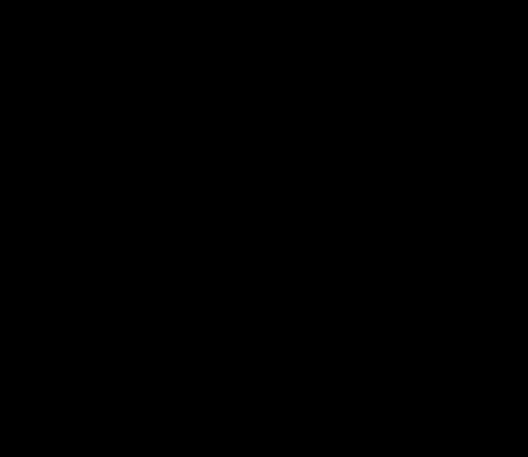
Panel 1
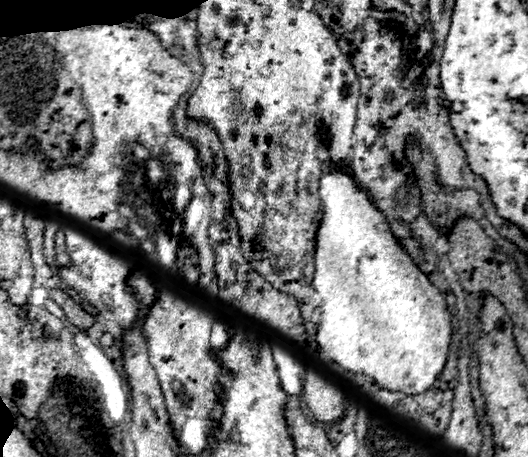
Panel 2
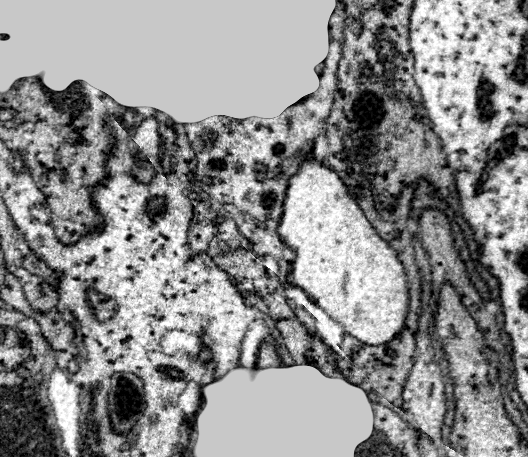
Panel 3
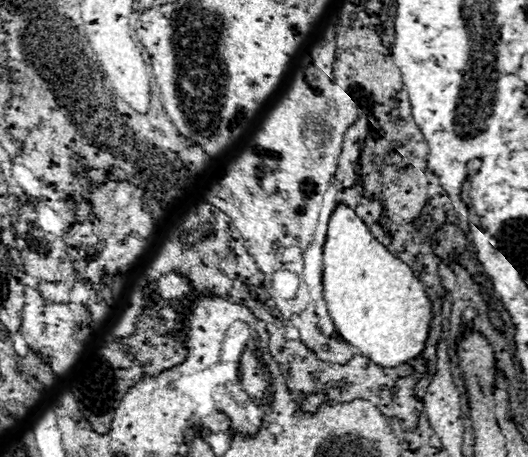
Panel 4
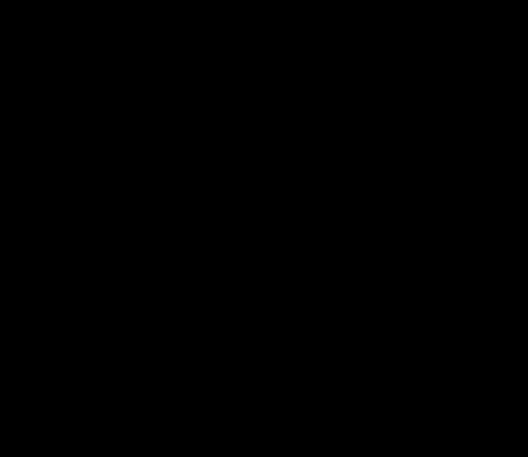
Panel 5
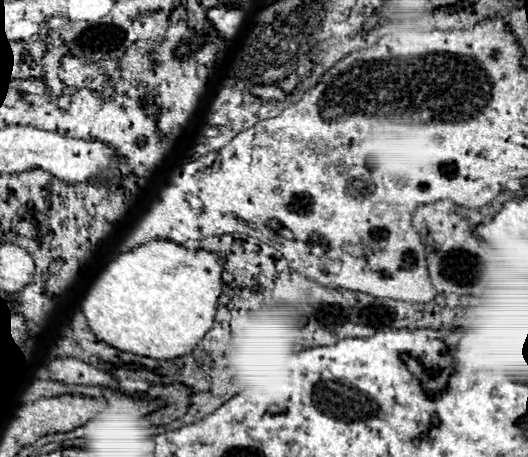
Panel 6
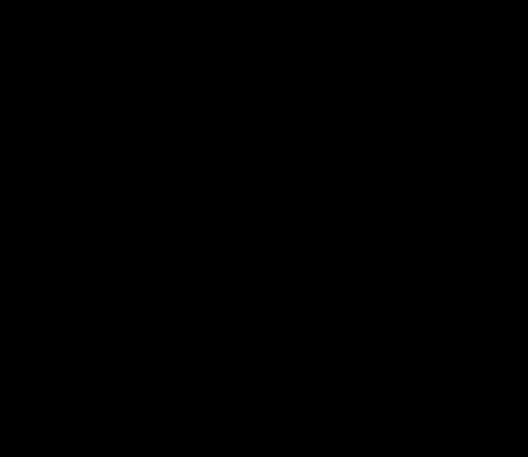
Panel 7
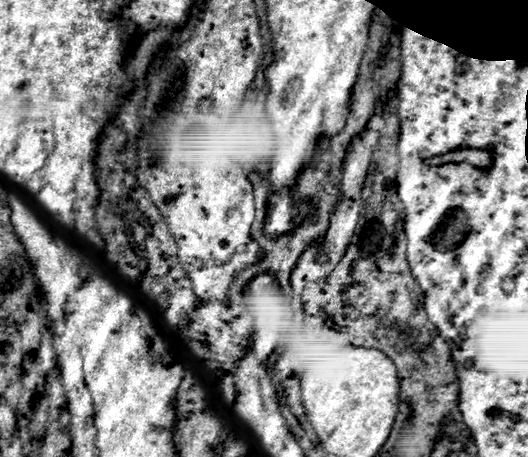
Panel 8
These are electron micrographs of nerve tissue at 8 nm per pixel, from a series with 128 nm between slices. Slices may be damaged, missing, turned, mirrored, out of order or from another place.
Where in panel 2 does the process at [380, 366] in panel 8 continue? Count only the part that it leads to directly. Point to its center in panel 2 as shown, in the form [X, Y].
[377, 311]

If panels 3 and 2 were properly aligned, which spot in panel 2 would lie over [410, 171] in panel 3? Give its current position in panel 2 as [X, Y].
[449, 212]

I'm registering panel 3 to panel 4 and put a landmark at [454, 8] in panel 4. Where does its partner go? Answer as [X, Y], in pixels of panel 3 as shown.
[463, 14]

